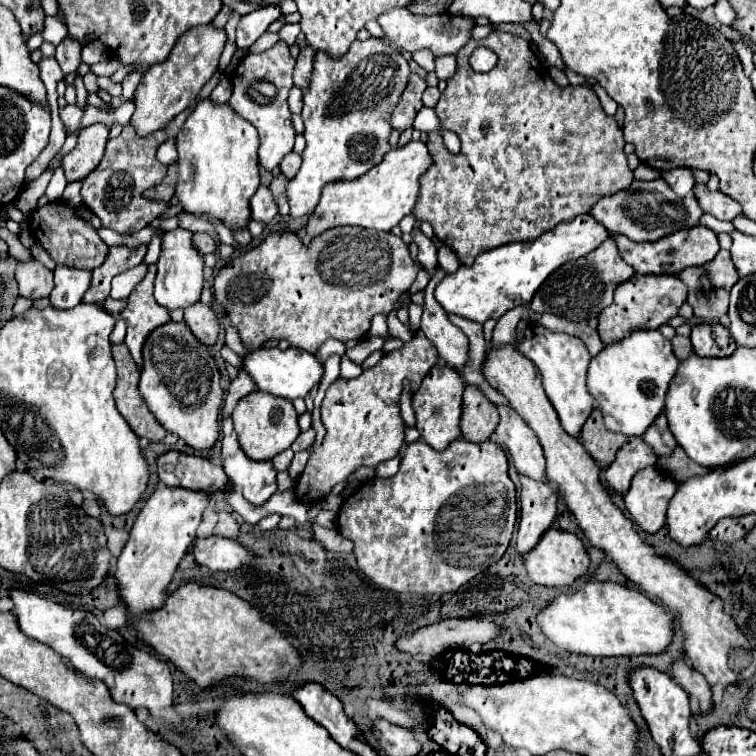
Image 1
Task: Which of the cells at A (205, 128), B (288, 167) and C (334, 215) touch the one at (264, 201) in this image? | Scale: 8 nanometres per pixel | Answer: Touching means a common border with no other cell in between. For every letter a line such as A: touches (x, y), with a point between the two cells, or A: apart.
A: touches (250, 200)
B: apart
C: apart

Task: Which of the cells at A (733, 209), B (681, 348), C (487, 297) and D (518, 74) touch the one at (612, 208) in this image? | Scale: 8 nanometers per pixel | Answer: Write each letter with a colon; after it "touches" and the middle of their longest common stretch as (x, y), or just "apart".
A: touches (698, 202)
B: apart
C: touches (601, 223)
D: touches (611, 194)

